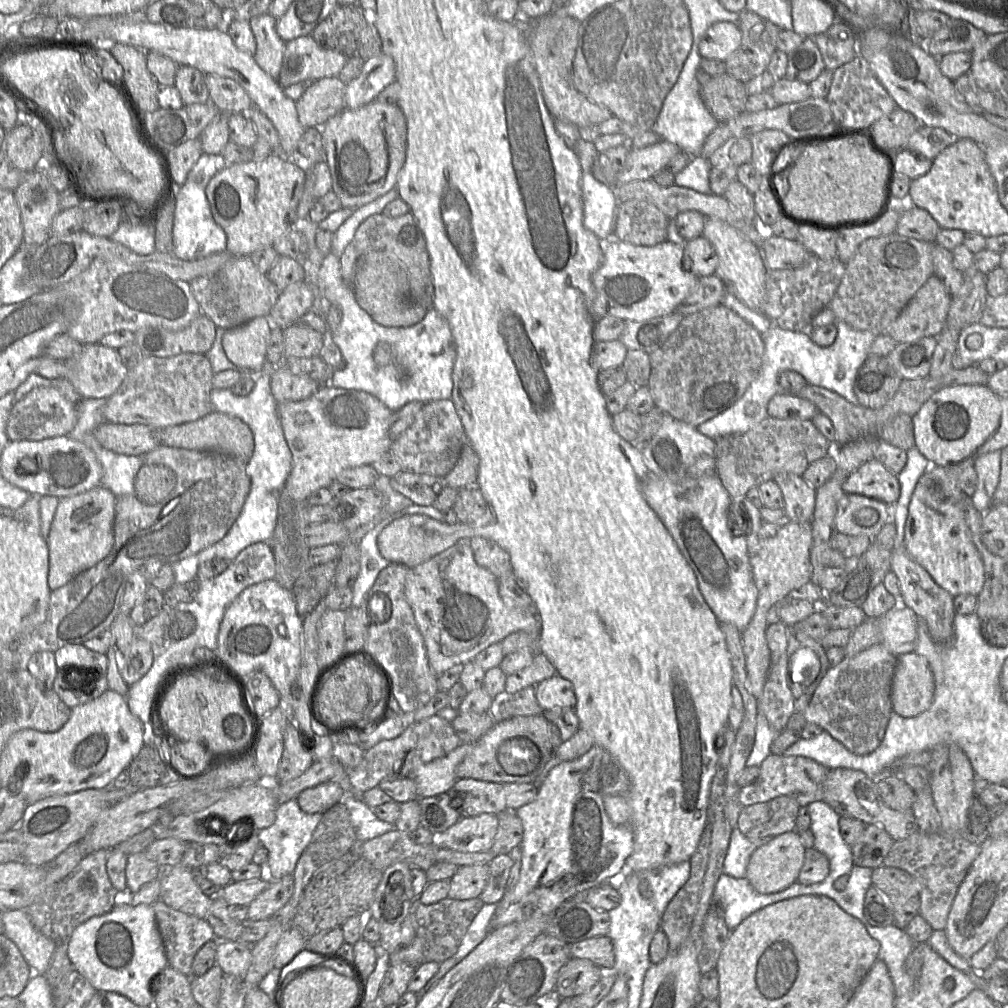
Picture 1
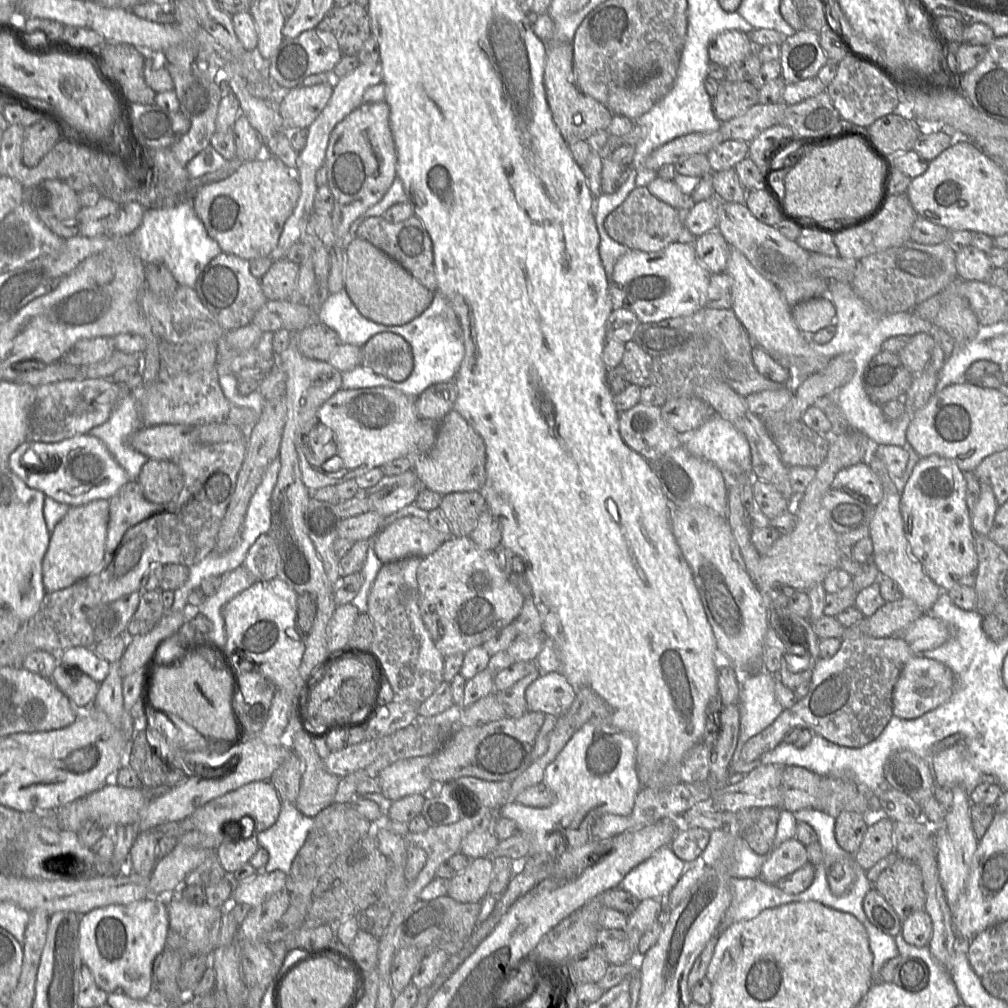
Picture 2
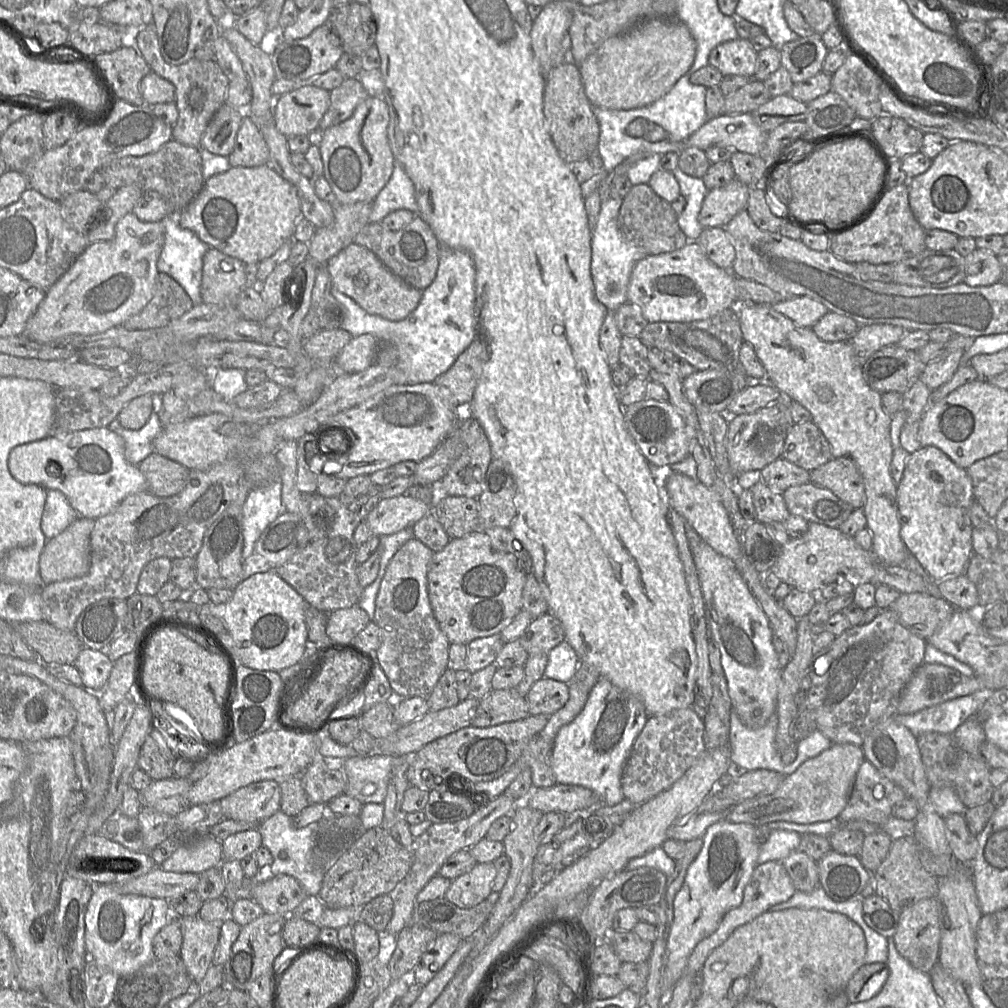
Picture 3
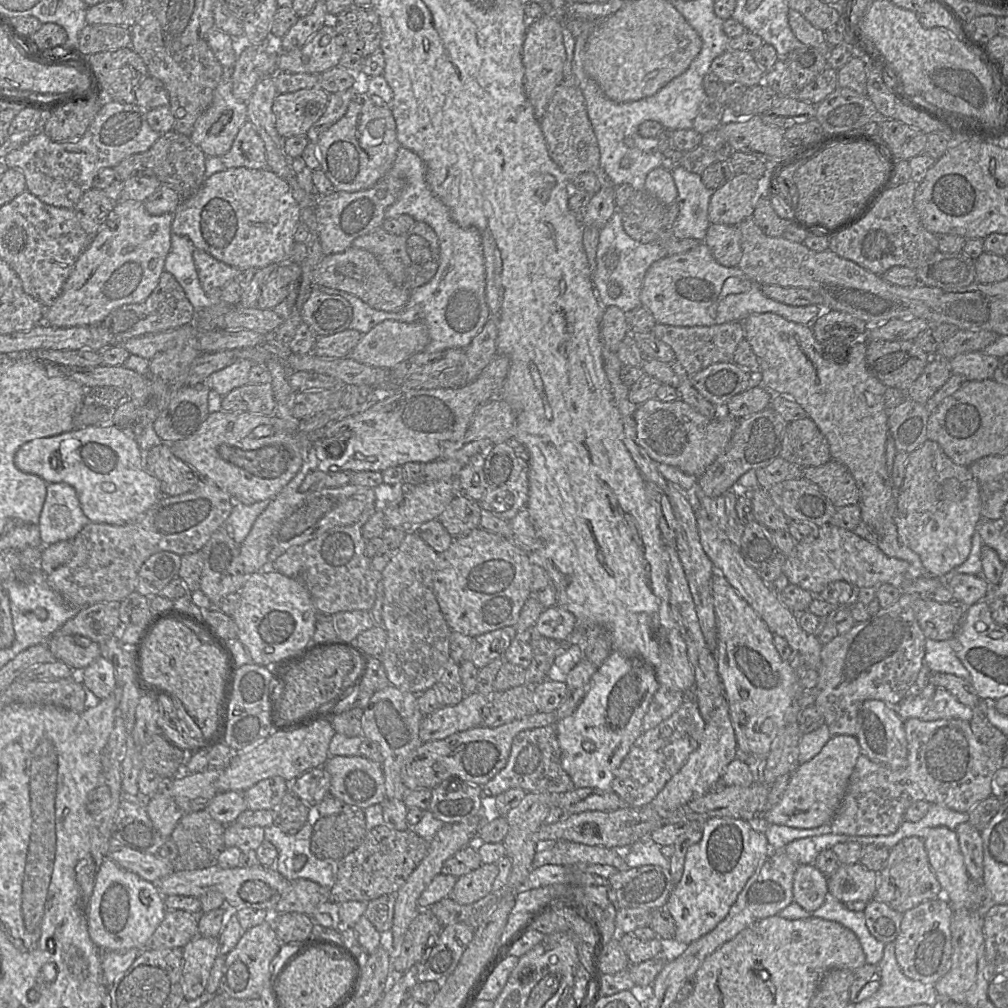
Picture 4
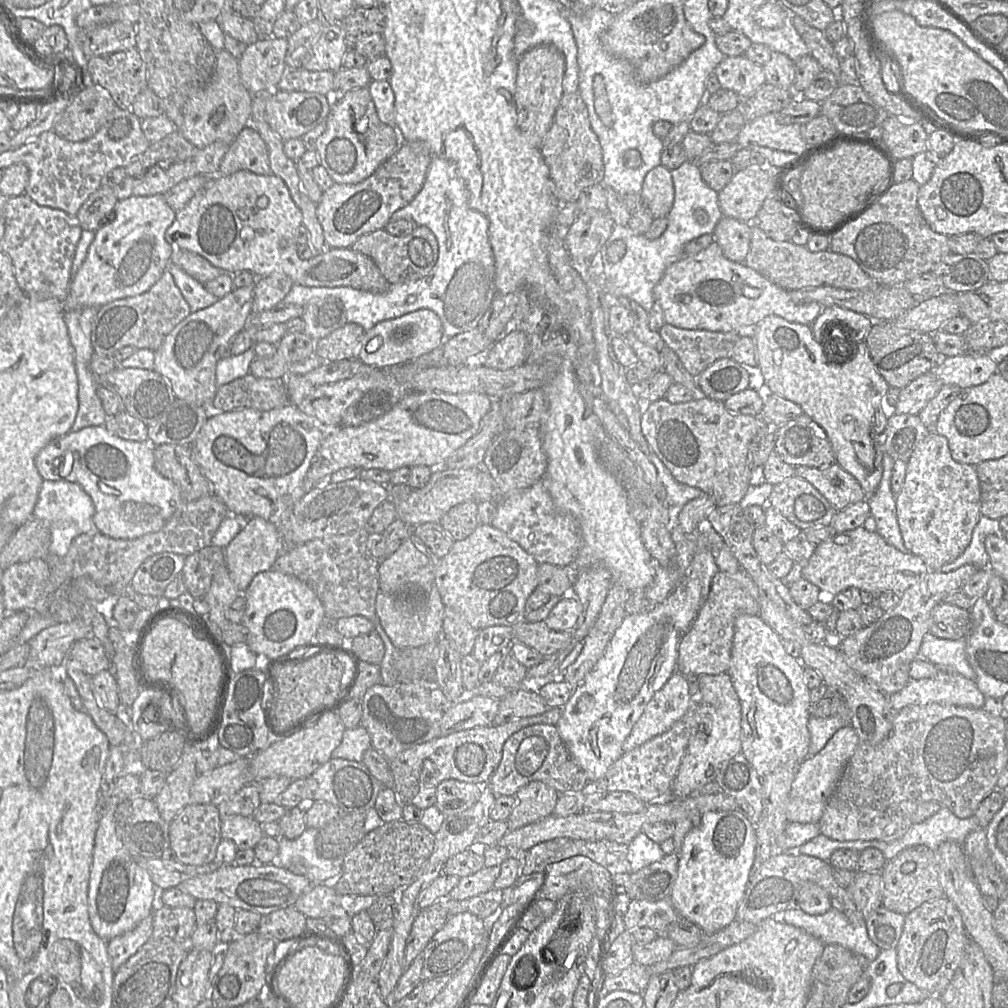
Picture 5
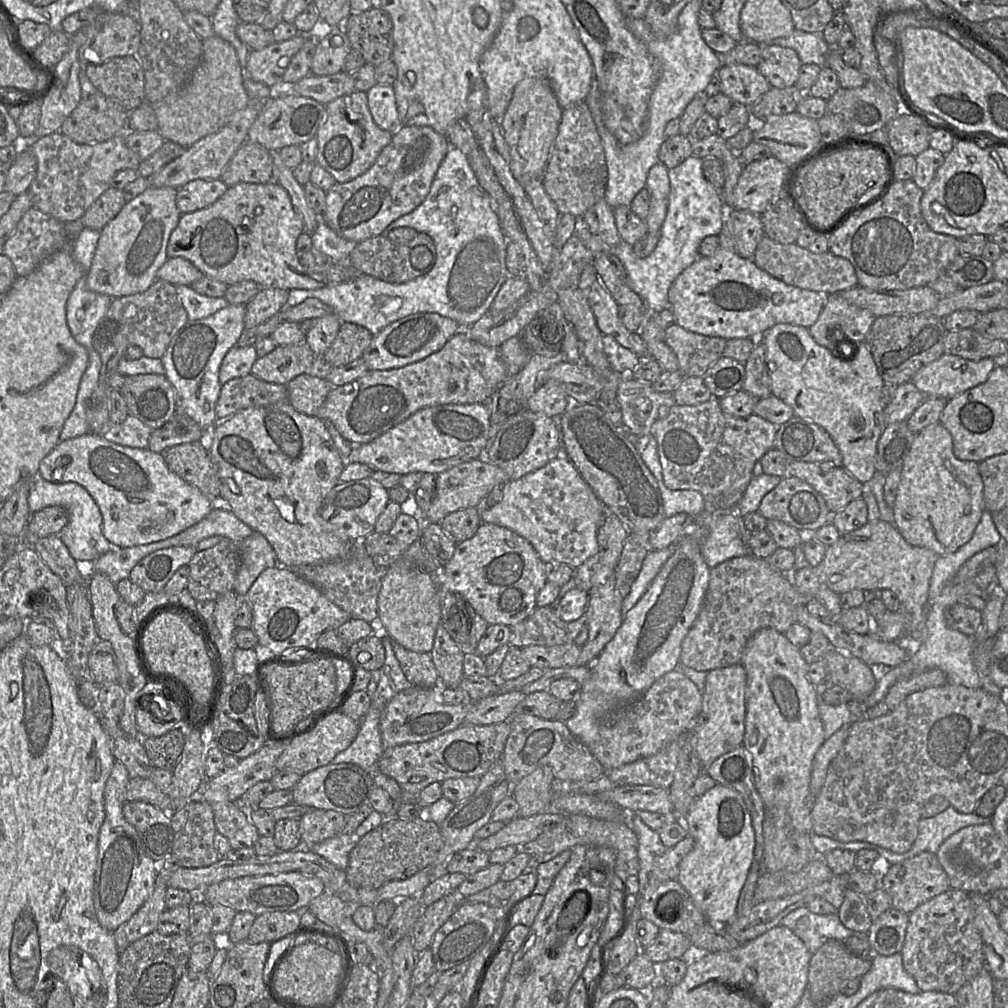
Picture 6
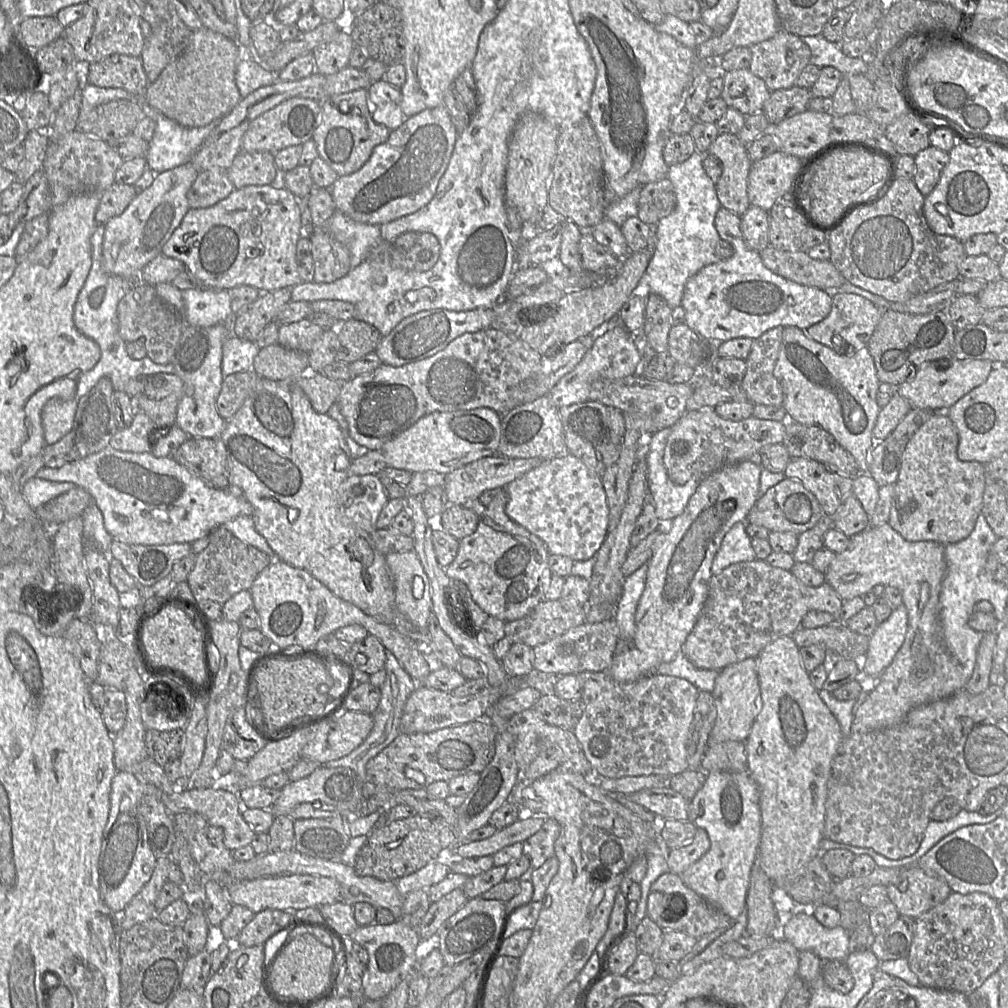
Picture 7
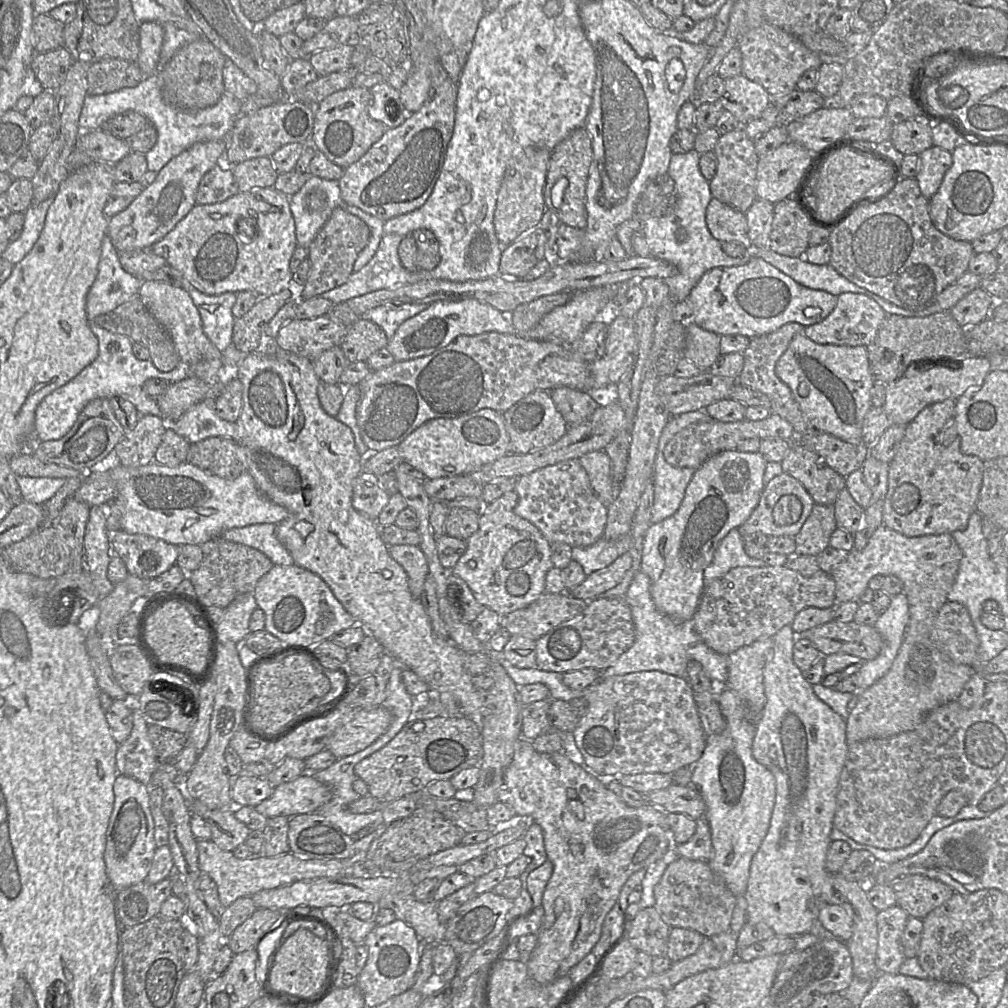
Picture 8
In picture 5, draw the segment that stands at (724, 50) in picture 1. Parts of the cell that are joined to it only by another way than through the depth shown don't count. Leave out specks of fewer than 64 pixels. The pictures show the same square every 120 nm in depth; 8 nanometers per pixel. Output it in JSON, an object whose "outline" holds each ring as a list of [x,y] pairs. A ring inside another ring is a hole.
{"outline":[[[744,55],[726,56],[714,73],[722,88],[734,91],[741,99],[749,98],[766,83],[763,66]]]}

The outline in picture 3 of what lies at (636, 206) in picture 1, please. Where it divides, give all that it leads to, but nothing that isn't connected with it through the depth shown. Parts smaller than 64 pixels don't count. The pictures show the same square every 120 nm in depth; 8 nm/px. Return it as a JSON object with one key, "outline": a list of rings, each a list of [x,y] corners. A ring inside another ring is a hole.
{"outline":[[[648,184],[632,186],[623,199],[617,223],[623,237],[633,245],[644,248],[648,255],[672,252],[689,242],[678,225],[678,216],[671,204],[660,198]]]}

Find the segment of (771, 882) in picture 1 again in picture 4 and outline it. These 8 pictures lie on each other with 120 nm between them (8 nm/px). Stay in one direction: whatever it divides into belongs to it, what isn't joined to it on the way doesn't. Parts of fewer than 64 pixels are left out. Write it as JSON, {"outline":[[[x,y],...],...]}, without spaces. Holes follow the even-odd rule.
{"outline":[[[798,865],[793,879],[793,901],[804,910],[820,908],[828,897],[827,876],[815,865]]]}

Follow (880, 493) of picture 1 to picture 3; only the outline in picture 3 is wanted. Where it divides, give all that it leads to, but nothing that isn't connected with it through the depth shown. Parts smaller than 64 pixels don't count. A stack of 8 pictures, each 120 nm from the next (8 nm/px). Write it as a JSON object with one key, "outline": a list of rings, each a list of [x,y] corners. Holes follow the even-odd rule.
{"outline":[[[848,457],[831,458],[809,471],[810,483],[826,488],[854,509],[864,509],[866,502],[862,476],[855,462]]]}

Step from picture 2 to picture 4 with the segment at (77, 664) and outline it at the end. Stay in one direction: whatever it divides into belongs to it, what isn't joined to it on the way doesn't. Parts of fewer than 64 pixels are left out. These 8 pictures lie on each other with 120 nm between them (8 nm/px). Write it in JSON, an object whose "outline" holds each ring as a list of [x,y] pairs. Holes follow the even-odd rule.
{"outline":[[[103,655],[78,672],[78,679],[89,692],[92,699],[104,699],[116,688],[114,667]]]}

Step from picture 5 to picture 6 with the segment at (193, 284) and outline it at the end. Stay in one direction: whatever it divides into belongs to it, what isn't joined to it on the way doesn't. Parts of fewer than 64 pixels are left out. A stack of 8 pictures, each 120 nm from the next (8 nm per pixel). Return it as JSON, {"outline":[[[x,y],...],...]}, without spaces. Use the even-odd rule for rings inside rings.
{"outline":[[[177,285],[176,290],[190,321],[209,317],[229,305],[225,297],[199,294],[190,285]]]}

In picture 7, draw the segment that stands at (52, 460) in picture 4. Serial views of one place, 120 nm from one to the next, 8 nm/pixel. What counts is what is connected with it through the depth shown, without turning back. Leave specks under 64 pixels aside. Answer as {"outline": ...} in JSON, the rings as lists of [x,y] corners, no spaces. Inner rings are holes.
{"outline":[[[108,446],[98,453],[61,467],[44,466],[36,476],[52,482],[71,482],[87,490],[103,514],[108,533],[114,540],[127,544],[192,543],[239,515],[251,516],[253,513],[252,505],[240,493],[213,488],[172,457],[155,457],[151,452],[122,452]]]}

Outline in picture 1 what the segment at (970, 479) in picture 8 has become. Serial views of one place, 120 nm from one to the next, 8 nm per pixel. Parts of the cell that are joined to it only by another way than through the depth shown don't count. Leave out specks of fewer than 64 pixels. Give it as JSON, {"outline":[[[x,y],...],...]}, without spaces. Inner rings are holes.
{"outline":[[[932,465],[915,486],[904,529],[904,547],[909,556],[953,597],[960,594],[978,596],[985,580],[983,561],[968,535],[964,496],[958,468]]]}

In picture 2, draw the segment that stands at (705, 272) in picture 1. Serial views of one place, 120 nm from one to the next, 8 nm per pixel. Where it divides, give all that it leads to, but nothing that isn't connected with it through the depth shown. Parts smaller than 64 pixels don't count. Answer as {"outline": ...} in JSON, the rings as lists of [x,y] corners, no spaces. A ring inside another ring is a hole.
{"outline":[[[718,230],[702,234],[693,245],[697,259],[711,274],[726,271],[731,246]]]}

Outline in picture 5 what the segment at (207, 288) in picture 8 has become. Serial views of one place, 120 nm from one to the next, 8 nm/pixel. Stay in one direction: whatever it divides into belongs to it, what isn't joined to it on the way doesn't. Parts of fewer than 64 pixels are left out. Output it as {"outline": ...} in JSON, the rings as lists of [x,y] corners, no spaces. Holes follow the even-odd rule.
{"outline":[[[240,170],[231,175],[217,175],[209,181],[208,185],[195,195],[187,205],[176,213],[176,219],[166,231],[166,239],[172,245],[175,251],[190,251],[207,259],[213,266],[222,269],[225,273],[236,274],[241,271],[252,272],[257,278],[269,276],[271,274],[284,274],[290,277],[295,284],[307,287],[351,287],[357,290],[384,293],[390,283],[383,277],[374,261],[362,253],[353,251],[351,248],[326,248],[325,251],[317,253],[313,258],[302,260],[298,256],[297,234],[302,225],[302,212],[293,201],[291,194],[285,182],[273,174],[258,175],[248,170]]]}

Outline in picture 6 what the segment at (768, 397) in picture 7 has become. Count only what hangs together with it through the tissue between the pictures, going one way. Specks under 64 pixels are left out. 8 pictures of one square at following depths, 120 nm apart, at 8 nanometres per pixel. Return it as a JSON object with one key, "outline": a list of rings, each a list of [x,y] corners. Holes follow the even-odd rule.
{"outline":[[[761,338],[755,340],[755,346],[744,363],[745,380],[742,390],[750,393],[757,399],[771,395],[770,379],[765,362],[765,347]]]}

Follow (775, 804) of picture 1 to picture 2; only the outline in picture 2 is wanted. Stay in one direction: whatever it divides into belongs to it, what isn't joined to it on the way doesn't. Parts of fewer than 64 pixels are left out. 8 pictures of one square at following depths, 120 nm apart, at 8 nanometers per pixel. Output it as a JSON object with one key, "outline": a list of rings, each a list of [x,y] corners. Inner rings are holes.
{"outline":[[[772,806],[738,811],[738,835],[757,854],[772,850],[780,809]]]}

